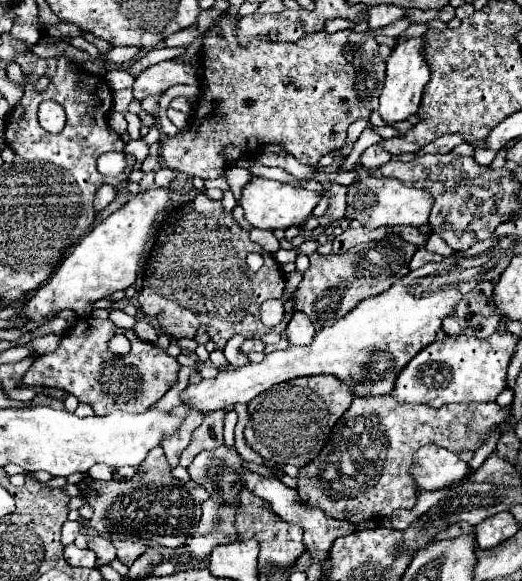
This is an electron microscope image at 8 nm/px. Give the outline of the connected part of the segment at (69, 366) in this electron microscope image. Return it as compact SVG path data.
M92 315L76 317L76 323L62 335L58 349L36 357L18 387L62 389L78 397L80 403L88 403L96 415L108 415L114 411L144 413L178 381L180 363L154 343L138 339L132 329L128 331L132 349L128 355L118 357L108 349L108 341L116 333L122 333L122 329L110 319L96 319Z

